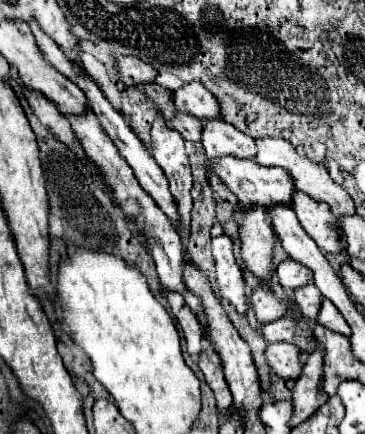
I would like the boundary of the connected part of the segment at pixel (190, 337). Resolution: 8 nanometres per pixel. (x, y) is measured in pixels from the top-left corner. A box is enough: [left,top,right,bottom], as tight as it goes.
[163,289,203,357]

